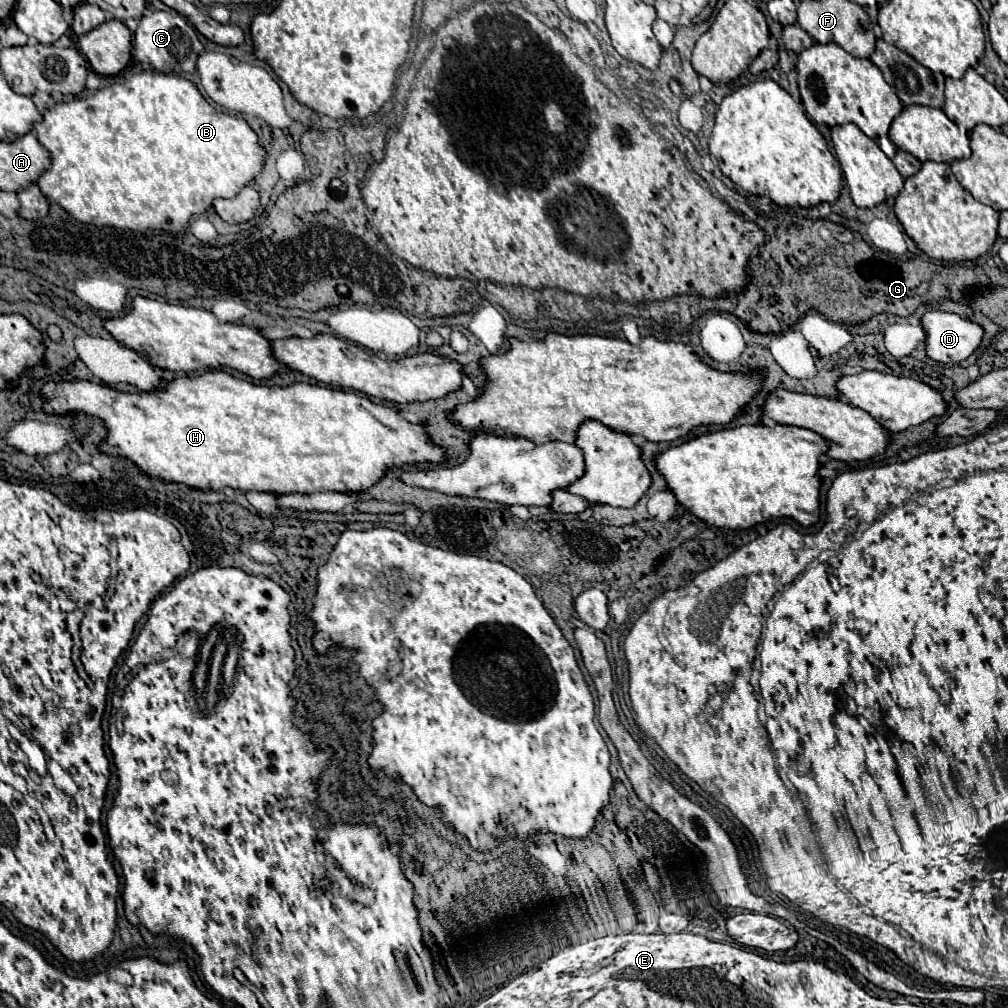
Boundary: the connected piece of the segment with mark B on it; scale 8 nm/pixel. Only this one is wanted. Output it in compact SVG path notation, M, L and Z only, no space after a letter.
M139 73L125 83L115 83L115 85L99 89L93 97L75 99L71 103L59 103L45 113L41 123L33 125L33 131L39 143L51 153L51 167L45 173L41 173L37 179L41 193L47 199L55 201L61 209L65 209L69 215L73 215L81 223L99 225L99 227L109 225L109 227L131 229L131 231L143 231L143 229L163 229L171 233L183 231L189 219L193 215L205 213L215 199L233 199L241 191L241 187L249 185L261 173L263 157L265 157L263 147L259 147L257 143L255 131L247 125L245 119L217 111L203 99L203 95L197 91L197 87L189 79L179 77L179 75L165 75L165 73Z

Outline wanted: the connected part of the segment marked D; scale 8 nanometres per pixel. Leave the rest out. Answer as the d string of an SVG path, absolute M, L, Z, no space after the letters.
M927 311L921 325L927 331L927 355L939 363L965 361L981 347L985 335L979 323L947 311Z

